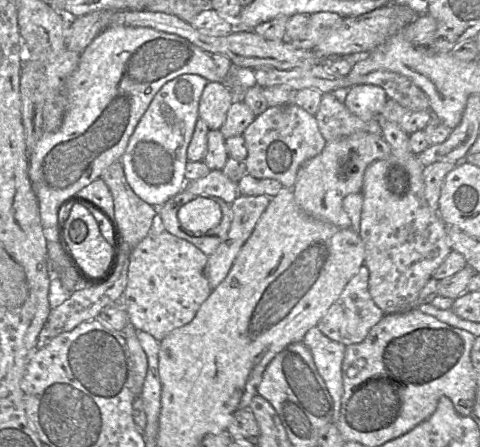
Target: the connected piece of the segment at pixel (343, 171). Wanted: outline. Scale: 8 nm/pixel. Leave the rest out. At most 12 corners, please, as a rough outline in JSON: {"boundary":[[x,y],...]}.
{"boundary":[[358,132],[303,163],[295,201],[307,215],[351,228],[344,198],[390,155],[382,135]]}

